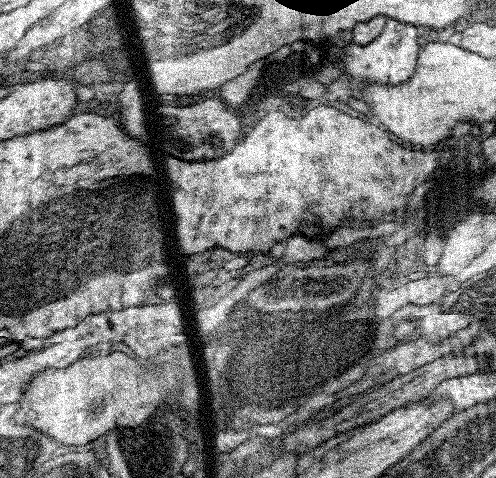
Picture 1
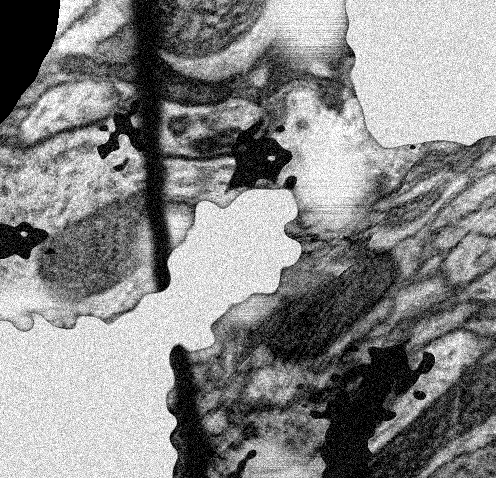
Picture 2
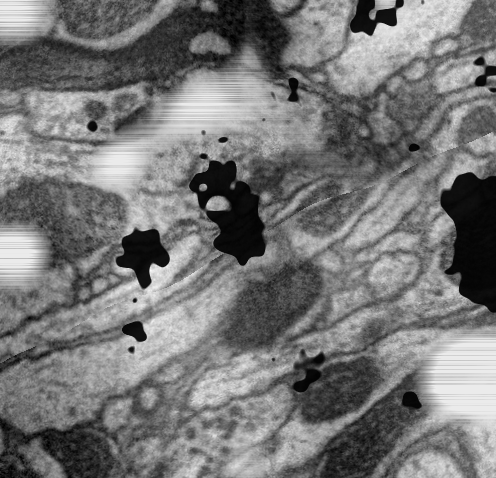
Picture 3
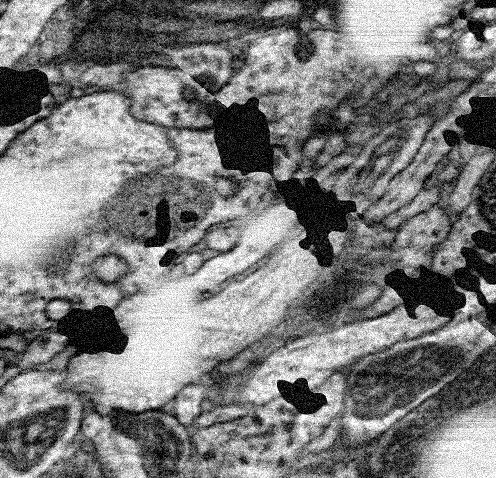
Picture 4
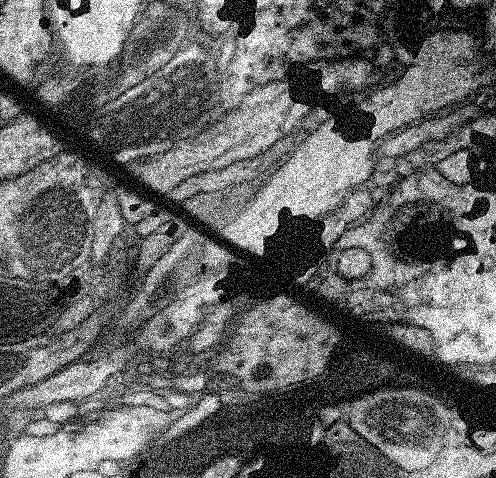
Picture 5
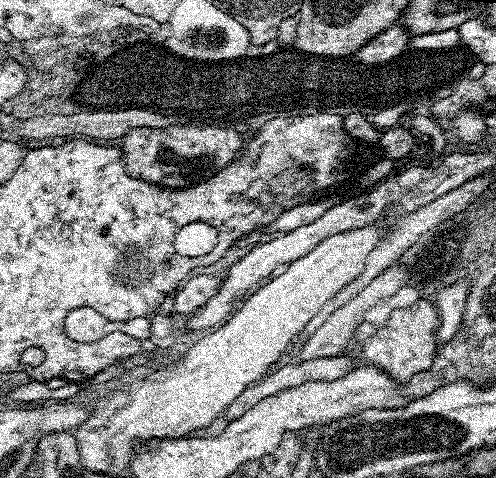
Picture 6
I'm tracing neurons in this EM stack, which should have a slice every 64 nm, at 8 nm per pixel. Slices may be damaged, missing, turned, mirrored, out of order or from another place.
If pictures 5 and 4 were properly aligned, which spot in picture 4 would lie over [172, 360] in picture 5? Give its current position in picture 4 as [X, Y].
[388, 71]

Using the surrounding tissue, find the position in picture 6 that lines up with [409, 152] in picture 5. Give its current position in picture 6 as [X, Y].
[139, 344]

